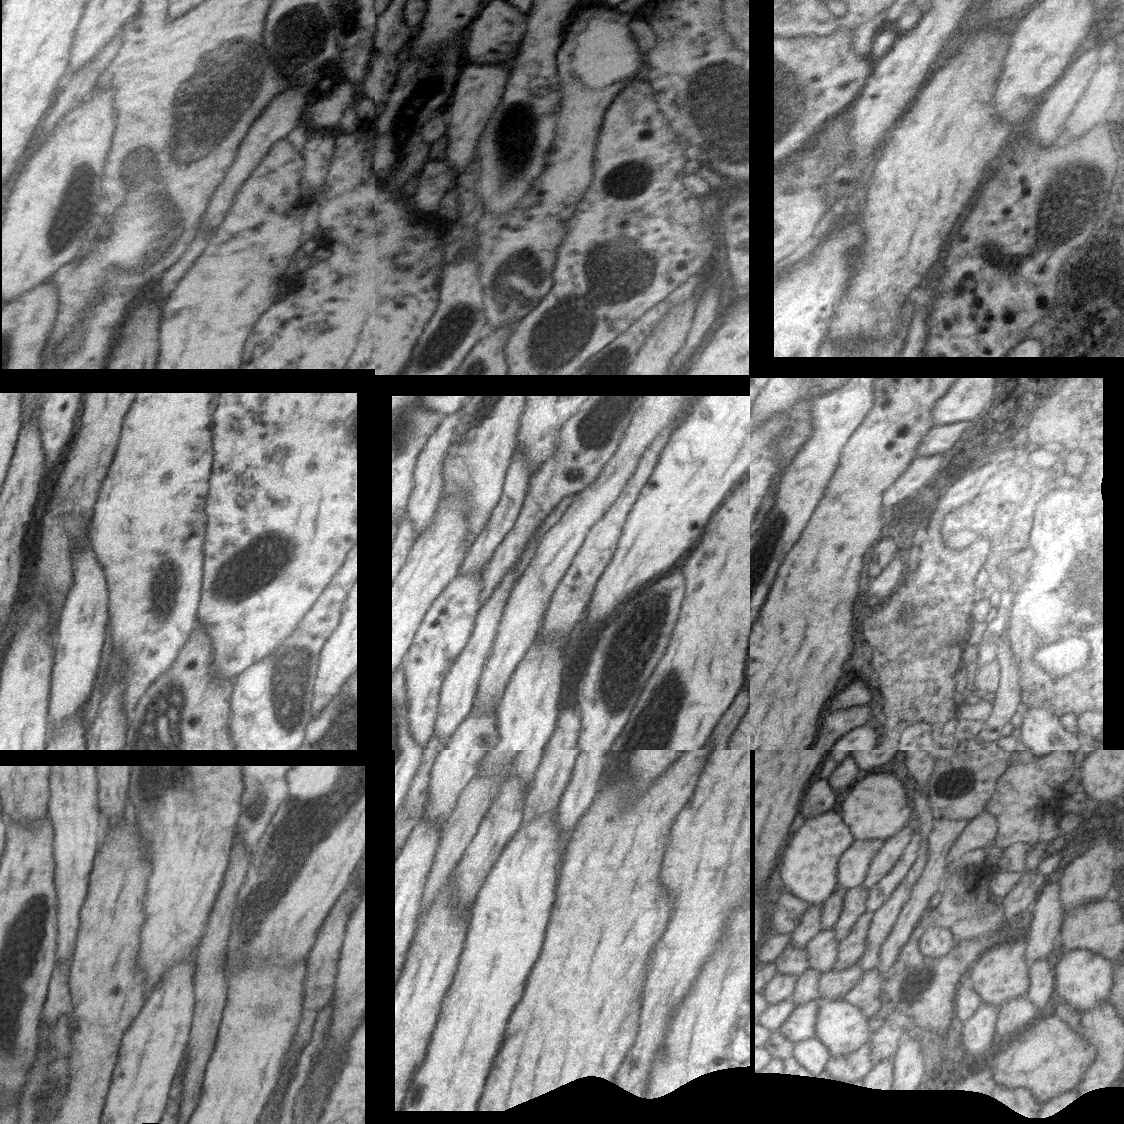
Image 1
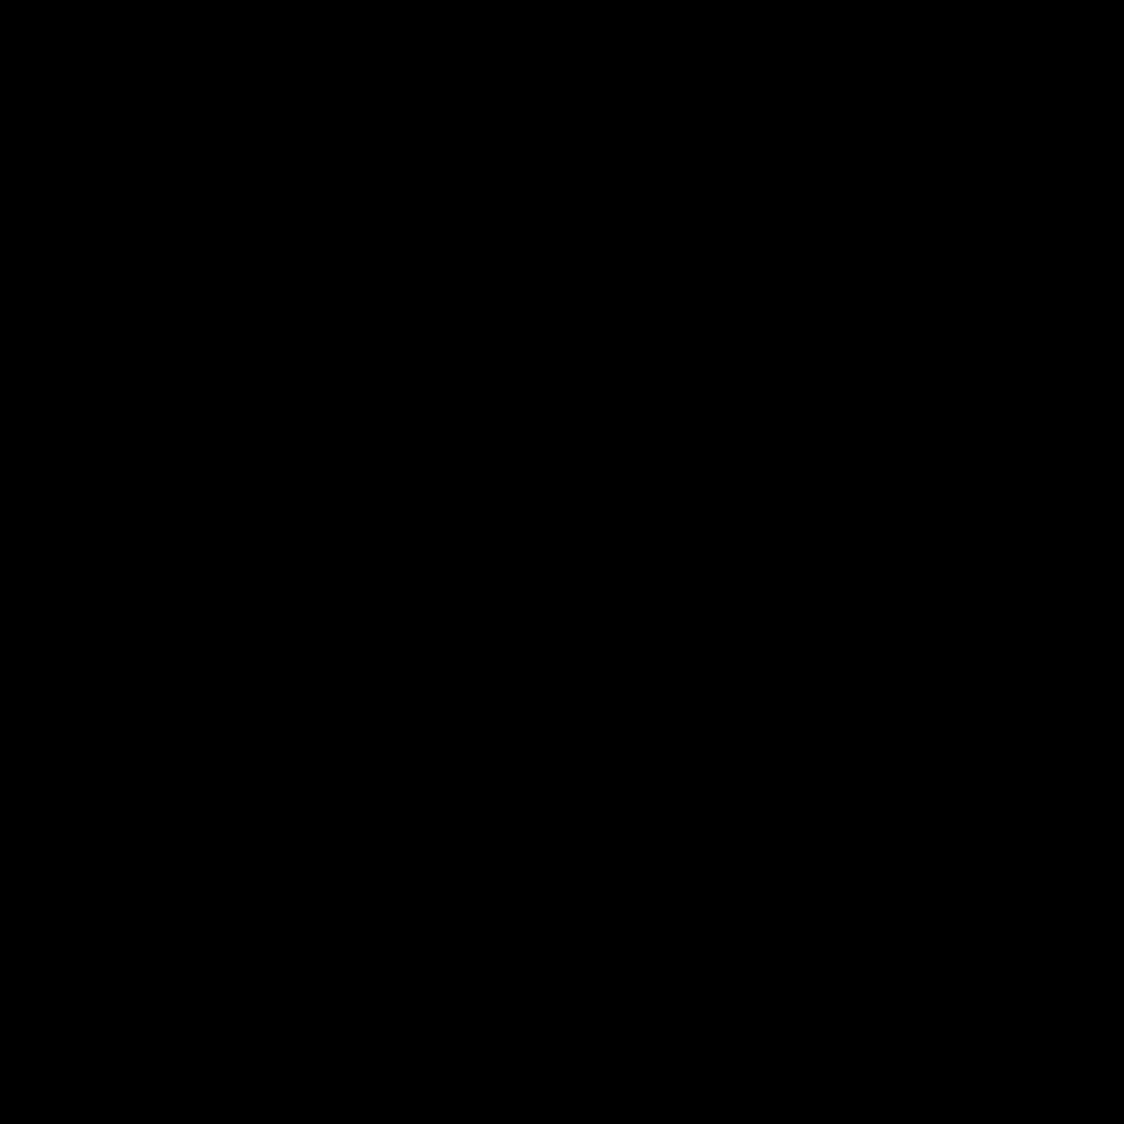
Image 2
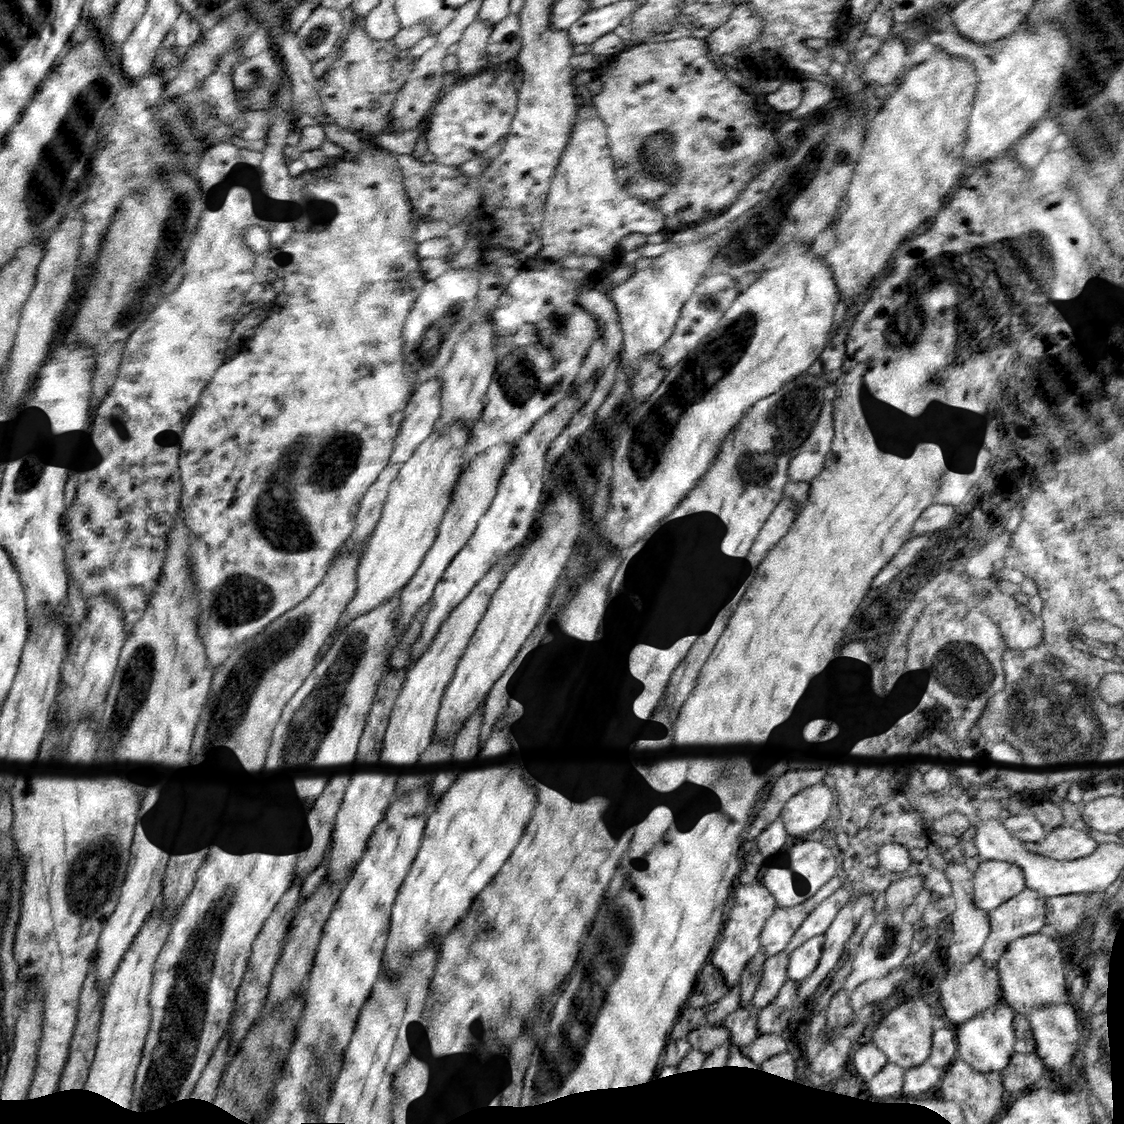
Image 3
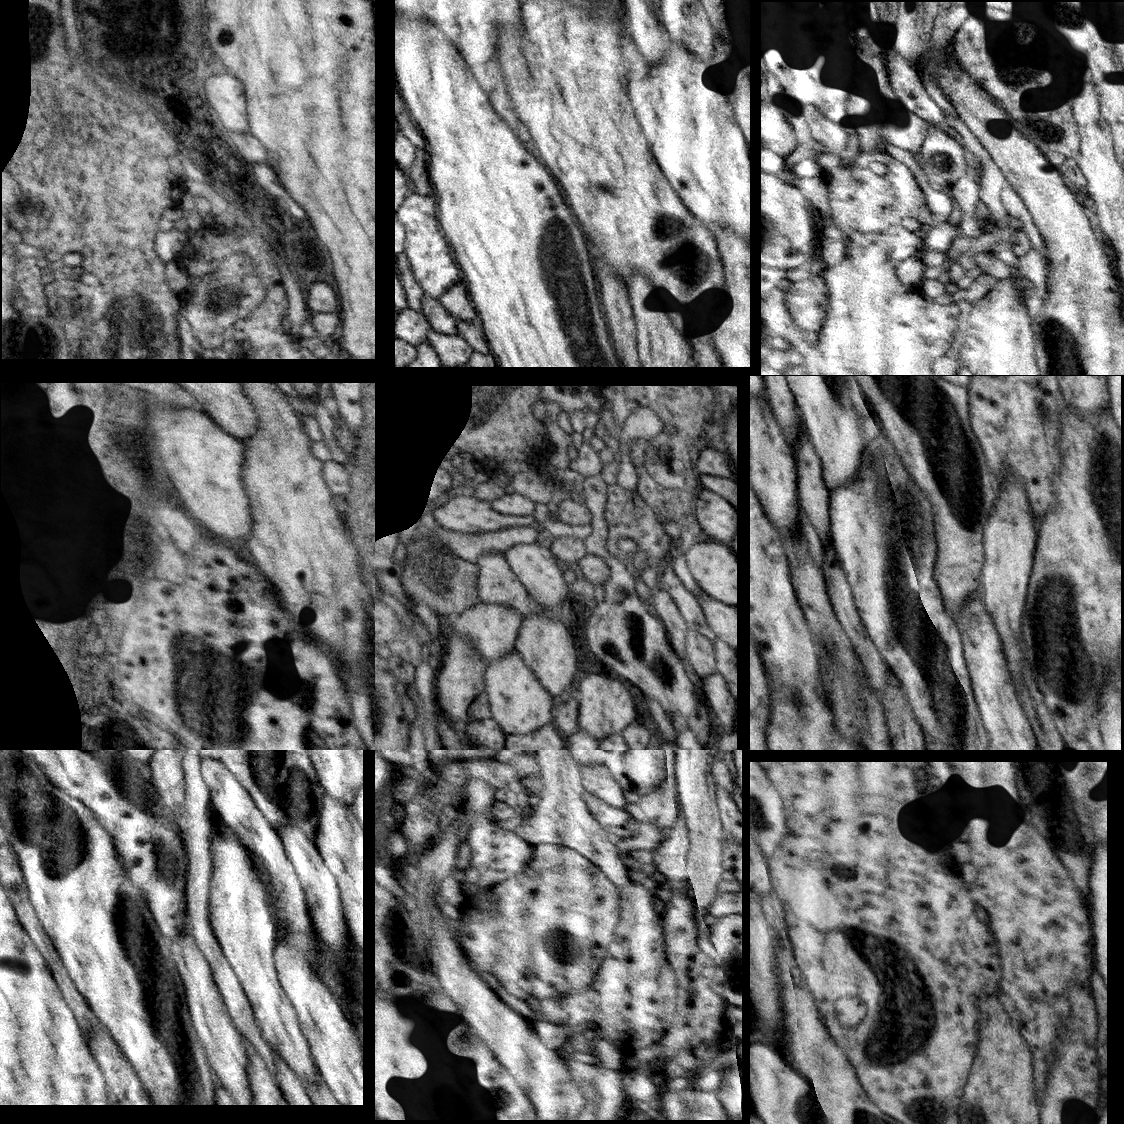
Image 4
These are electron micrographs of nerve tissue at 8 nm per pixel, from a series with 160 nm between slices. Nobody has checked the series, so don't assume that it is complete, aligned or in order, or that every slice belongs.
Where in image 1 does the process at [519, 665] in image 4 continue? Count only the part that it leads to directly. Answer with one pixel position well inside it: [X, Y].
[1082, 980]

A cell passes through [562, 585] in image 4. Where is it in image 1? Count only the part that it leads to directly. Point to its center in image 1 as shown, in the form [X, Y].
[1104, 775]

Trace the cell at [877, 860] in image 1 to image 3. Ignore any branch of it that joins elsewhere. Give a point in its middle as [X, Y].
[817, 923]

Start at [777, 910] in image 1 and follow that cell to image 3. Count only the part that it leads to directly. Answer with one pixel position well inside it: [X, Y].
[710, 985]

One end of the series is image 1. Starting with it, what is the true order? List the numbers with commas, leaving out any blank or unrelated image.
1, 3, 4

